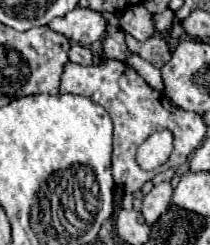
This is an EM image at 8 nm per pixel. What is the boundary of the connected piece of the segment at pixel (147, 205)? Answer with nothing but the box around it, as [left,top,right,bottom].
[142,183,172,225]

